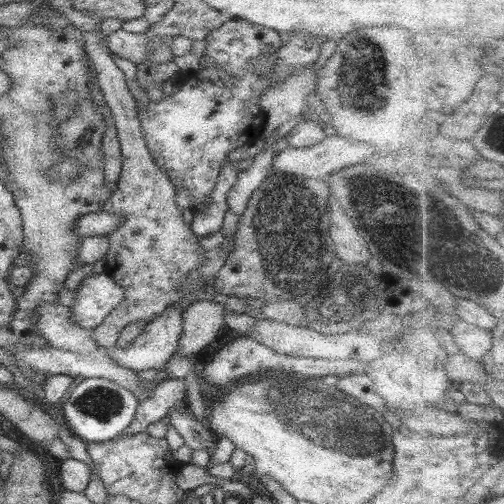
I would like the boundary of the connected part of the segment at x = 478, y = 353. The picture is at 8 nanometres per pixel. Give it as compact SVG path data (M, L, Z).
M460 319L456 323L456 328L452 330L453 336L456 338L461 352L470 354L472 358L482 360L492 347L494 346L494 334L484 330L481 326L472 324L466 319Z

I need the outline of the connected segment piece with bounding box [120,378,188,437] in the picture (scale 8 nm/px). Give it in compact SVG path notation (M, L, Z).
M164 379L155 384L152 396L141 400L130 427L126 427L121 435L131 436L142 433L153 422L165 419L172 407L187 405L188 386L184 379Z

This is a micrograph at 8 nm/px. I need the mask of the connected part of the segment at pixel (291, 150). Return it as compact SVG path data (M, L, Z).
M330 132L324 140L308 147L286 147L284 151L276 154L271 168L272 175L294 175L312 179L326 179L328 174L358 164L372 156L372 148L364 142L352 142L346 138L340 138L335 132Z

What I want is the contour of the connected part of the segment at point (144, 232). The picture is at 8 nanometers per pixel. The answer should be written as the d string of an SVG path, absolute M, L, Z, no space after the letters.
M83 32L83 38L89 60L98 73L98 86L111 109L123 160L118 189L104 203L103 210L122 216L122 225L106 237L110 249L104 268L107 275L124 289L124 299L100 326L88 330L92 340L106 349L112 349L126 325L138 321L148 324L168 306L181 302L184 299L180 290L182 283L188 281L190 271L200 268L209 255L199 248L199 237L191 229L191 223L184 222L182 210L176 205L173 182L156 166L142 134L137 103L126 86L124 73L116 67L105 36Z

